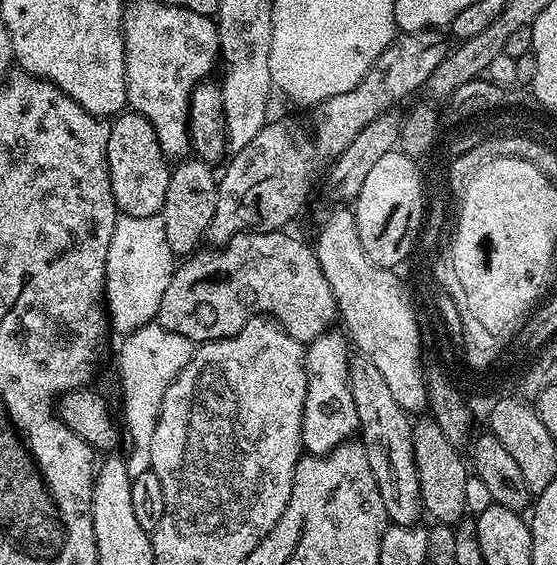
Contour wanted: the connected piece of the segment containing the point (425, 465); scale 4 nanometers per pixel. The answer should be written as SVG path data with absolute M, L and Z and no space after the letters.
M429 416L413 423L414 459L416 460L416 476L420 484L420 500L422 509L427 515L434 517L438 524L456 524L467 513L465 500L465 484L468 477L468 466L460 455L459 447L453 446L440 432L440 428Z

